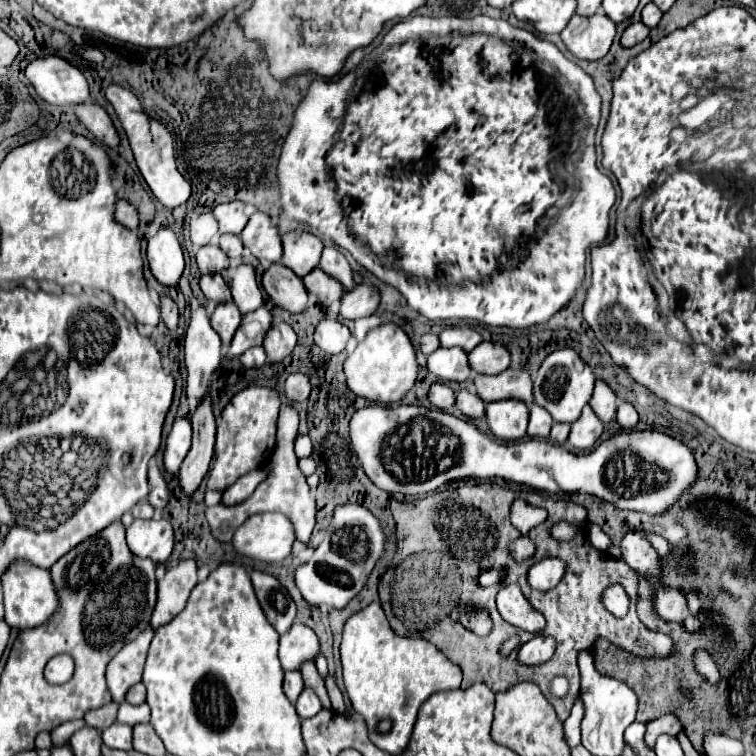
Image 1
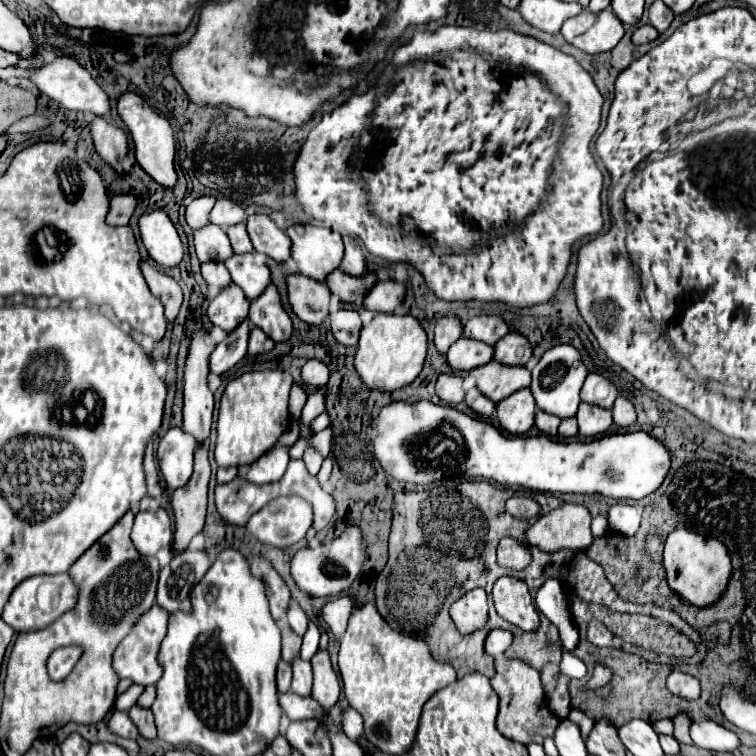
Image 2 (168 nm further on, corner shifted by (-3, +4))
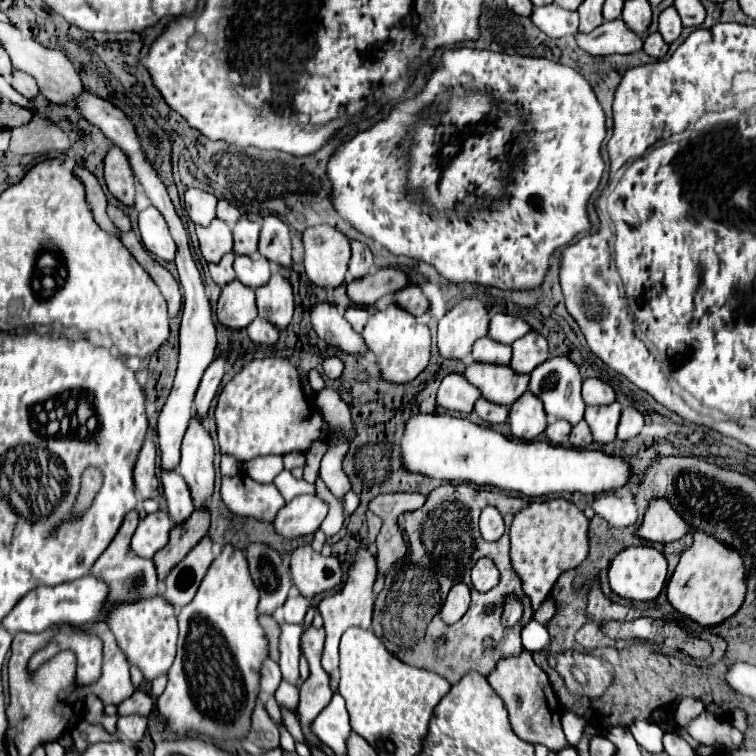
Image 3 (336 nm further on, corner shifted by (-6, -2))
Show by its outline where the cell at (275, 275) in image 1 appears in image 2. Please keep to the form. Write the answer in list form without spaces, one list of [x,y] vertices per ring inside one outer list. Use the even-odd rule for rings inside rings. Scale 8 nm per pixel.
[[[288,275],[286,283],[292,311],[308,325],[322,325],[330,309],[328,287],[304,275]]]

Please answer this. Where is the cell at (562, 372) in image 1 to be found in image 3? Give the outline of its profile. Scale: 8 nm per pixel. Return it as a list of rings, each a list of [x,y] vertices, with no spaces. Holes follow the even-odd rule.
[[[551,357],[531,371],[529,391],[543,401],[547,419],[565,419],[571,425],[577,425],[585,413],[585,403],[581,399],[581,381],[583,377],[579,373],[579,367],[569,357]]]

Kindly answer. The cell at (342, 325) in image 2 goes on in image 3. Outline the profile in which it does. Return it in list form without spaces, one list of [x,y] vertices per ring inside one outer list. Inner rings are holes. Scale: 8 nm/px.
[[[349,307],[349,309],[345,311],[345,319],[351,323],[351,327],[353,327],[357,333],[363,331],[363,327],[365,327],[365,323],[367,323],[367,317],[369,317],[369,313],[367,313],[367,309],[363,309],[363,307]]]

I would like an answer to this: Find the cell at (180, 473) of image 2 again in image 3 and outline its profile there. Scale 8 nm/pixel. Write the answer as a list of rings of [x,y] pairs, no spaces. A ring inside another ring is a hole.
[[[161,471],[161,483],[165,489],[167,511],[173,523],[183,523],[193,513],[191,491],[187,491],[187,481],[177,471]]]

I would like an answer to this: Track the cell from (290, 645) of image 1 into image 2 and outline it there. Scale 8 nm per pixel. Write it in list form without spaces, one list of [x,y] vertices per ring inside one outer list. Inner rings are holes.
[[[290,603],[288,611],[286,611],[286,621],[288,621],[288,625],[290,625],[298,635],[304,635],[304,633],[306,633],[308,617],[306,617],[304,609],[302,609],[298,603]]]

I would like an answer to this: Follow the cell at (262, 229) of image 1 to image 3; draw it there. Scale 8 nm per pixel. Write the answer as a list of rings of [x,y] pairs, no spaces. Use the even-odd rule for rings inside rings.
[[[269,215],[263,219],[259,253],[281,267],[291,267],[291,233],[279,217]]]

